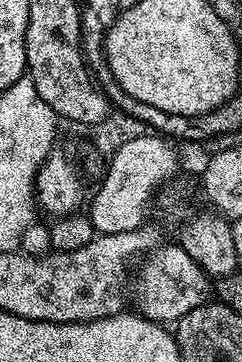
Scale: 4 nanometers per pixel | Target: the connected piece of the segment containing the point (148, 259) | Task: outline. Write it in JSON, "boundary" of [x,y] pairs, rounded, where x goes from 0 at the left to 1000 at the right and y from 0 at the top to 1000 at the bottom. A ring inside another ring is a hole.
{"boundary":[[[661,674],[587,715],[591,749],[574,771],[537,793],[533,812],[558,820],[554,854],[624,890],[661,895],[736,895],[764,862],[839,845],[880,812],[880,779],[835,740],[736,674],[686,680]],[[595,721],[595,724],[591,724]],[[545,798],[545,801],[541,801]]]}

